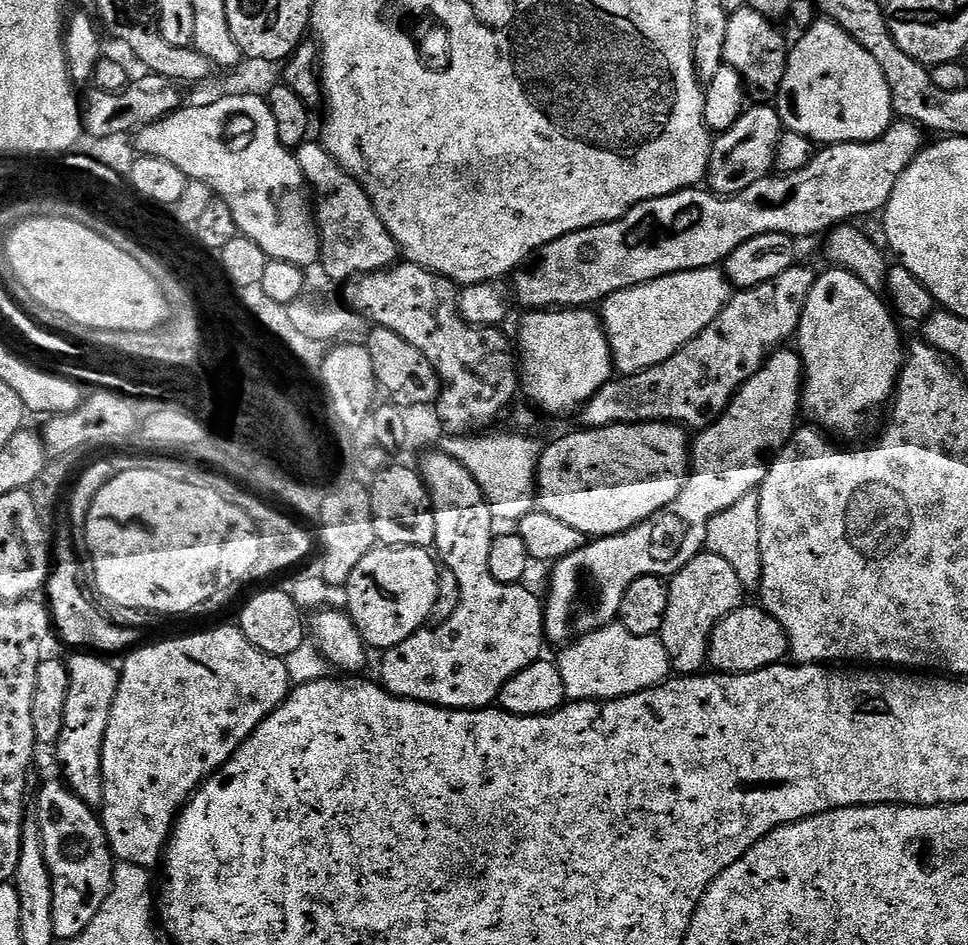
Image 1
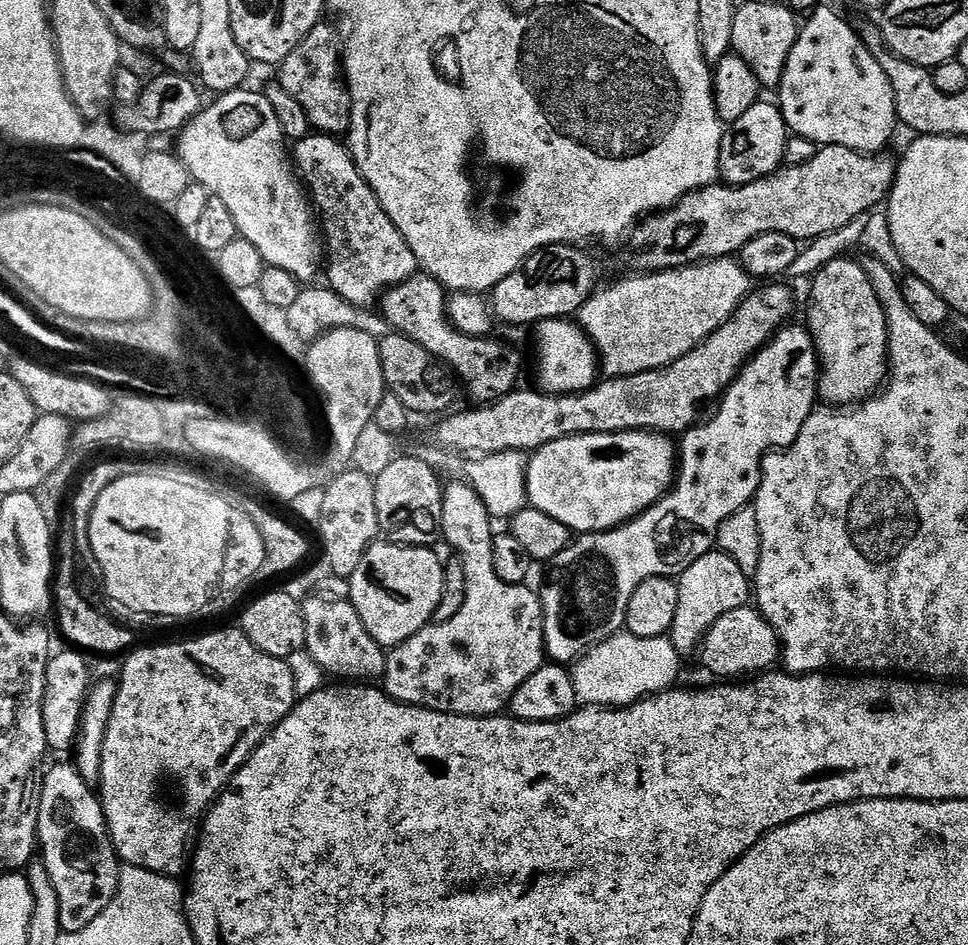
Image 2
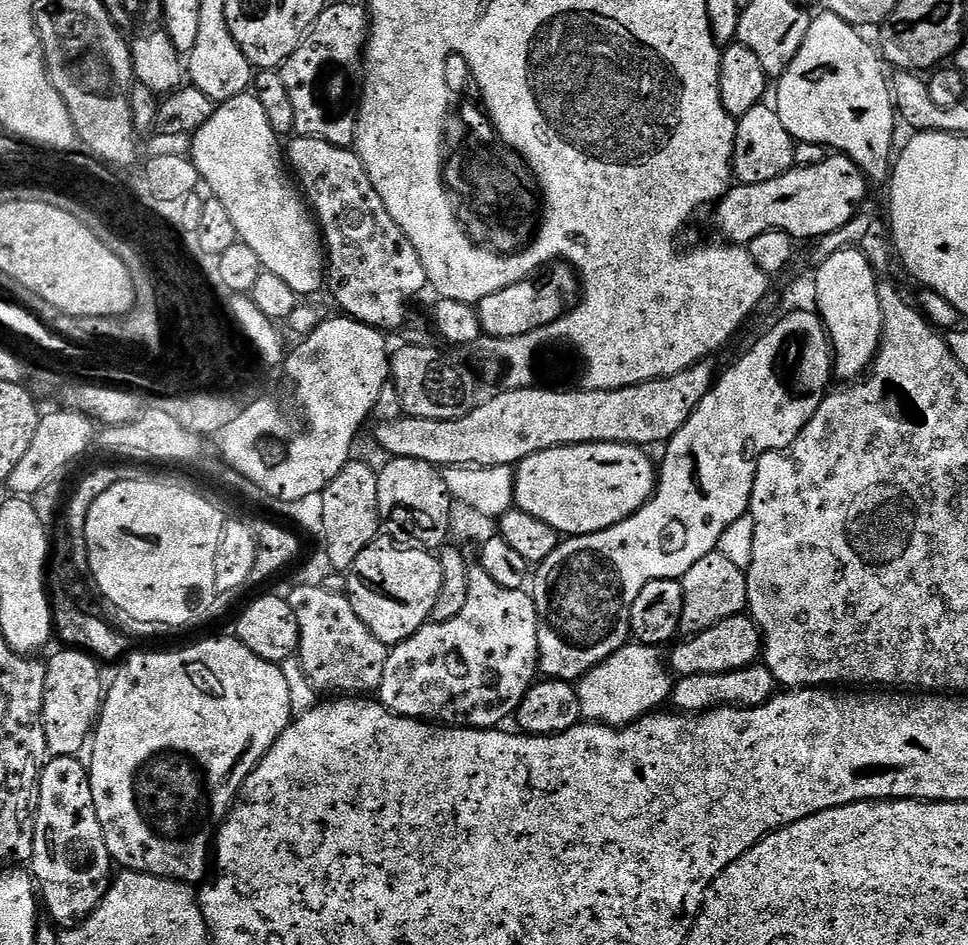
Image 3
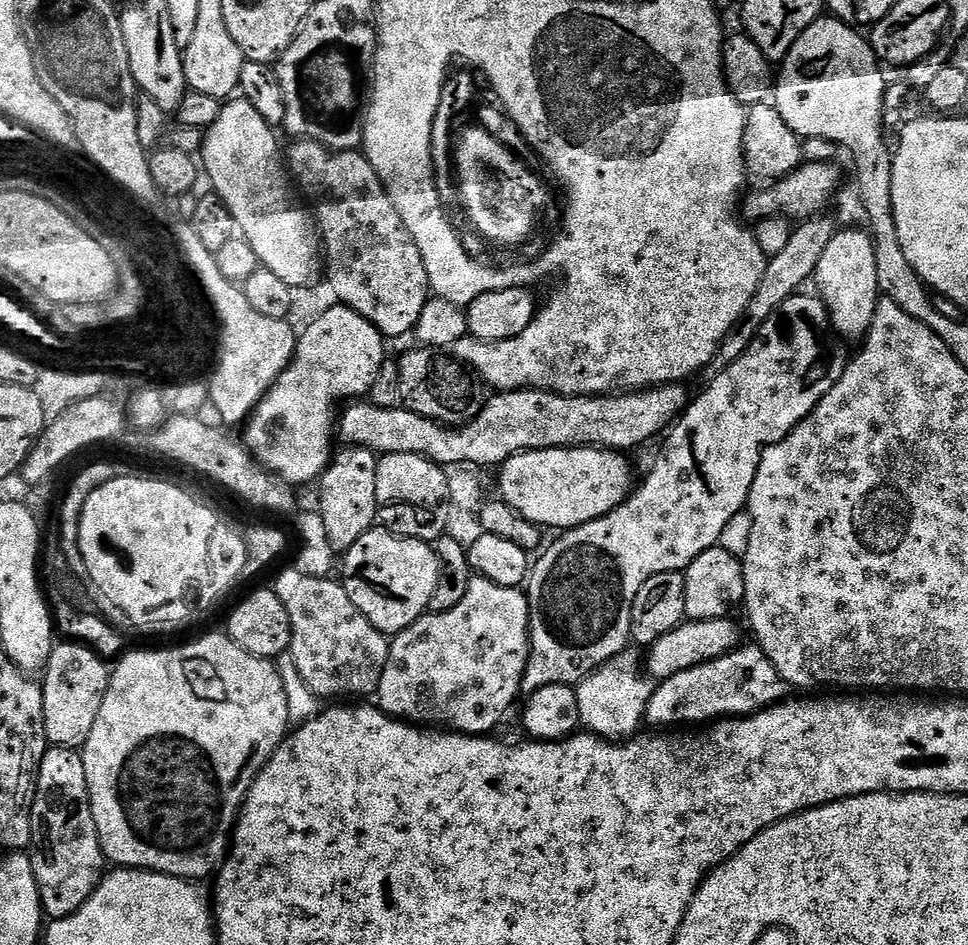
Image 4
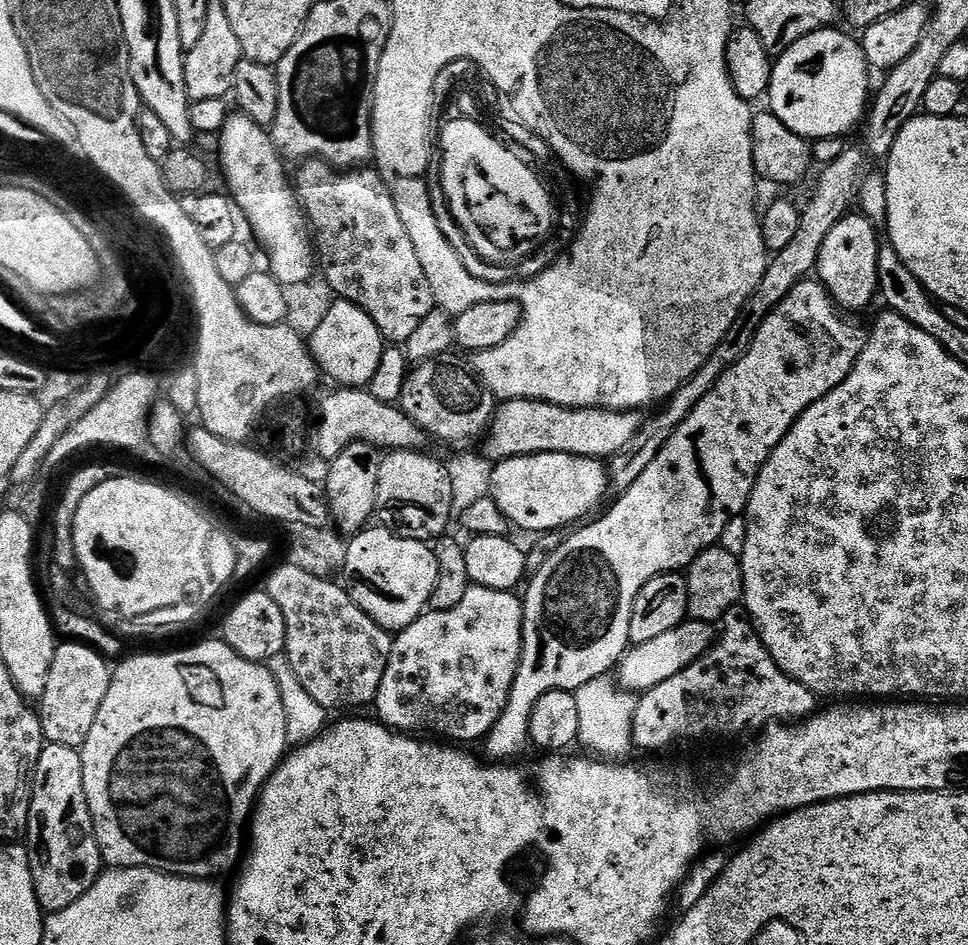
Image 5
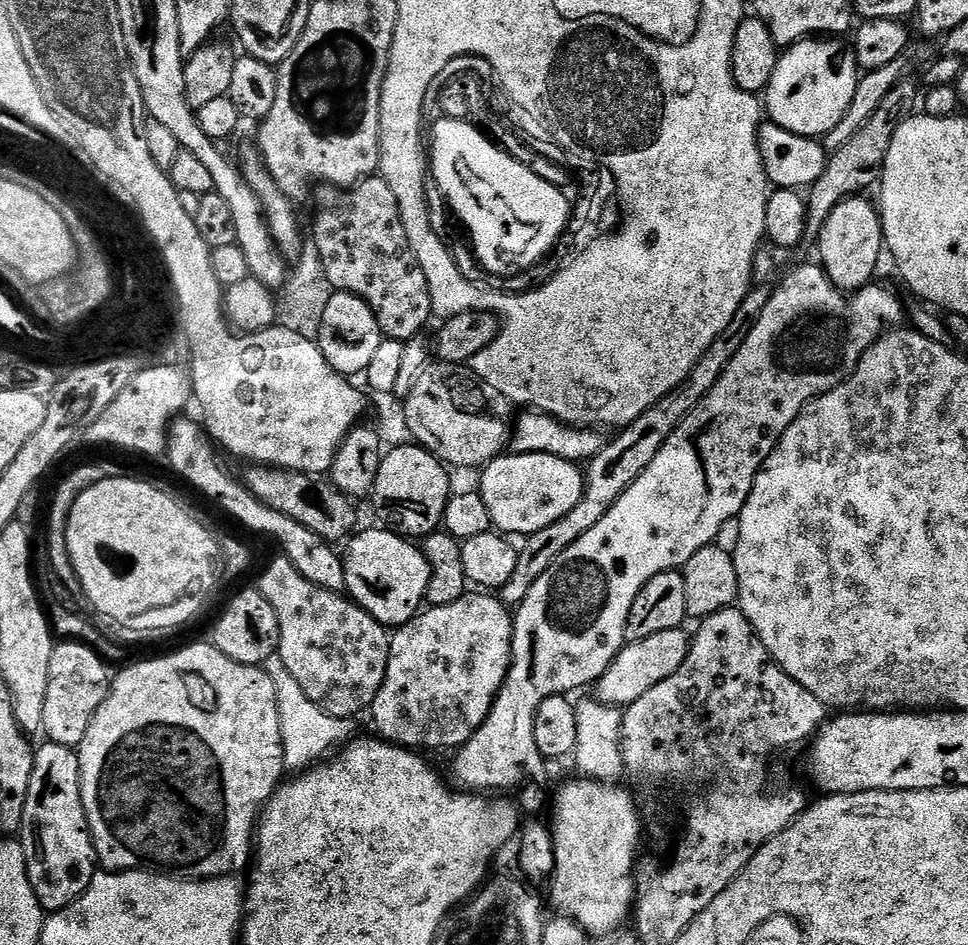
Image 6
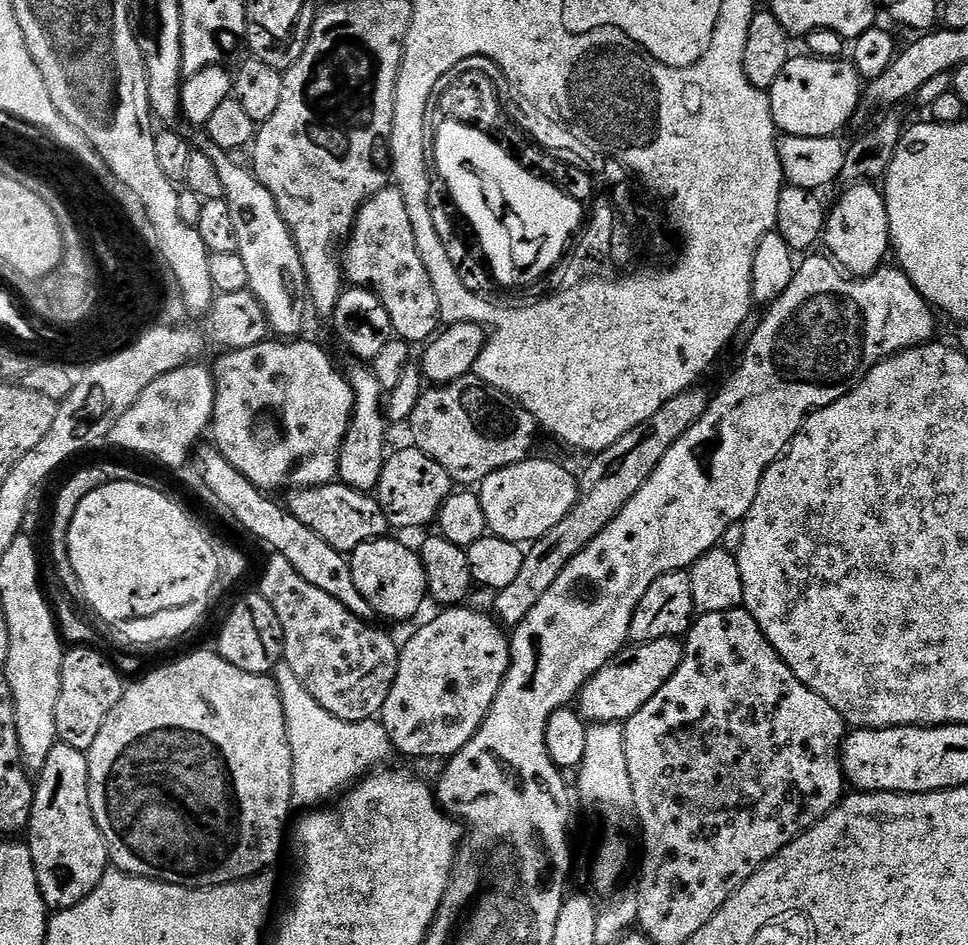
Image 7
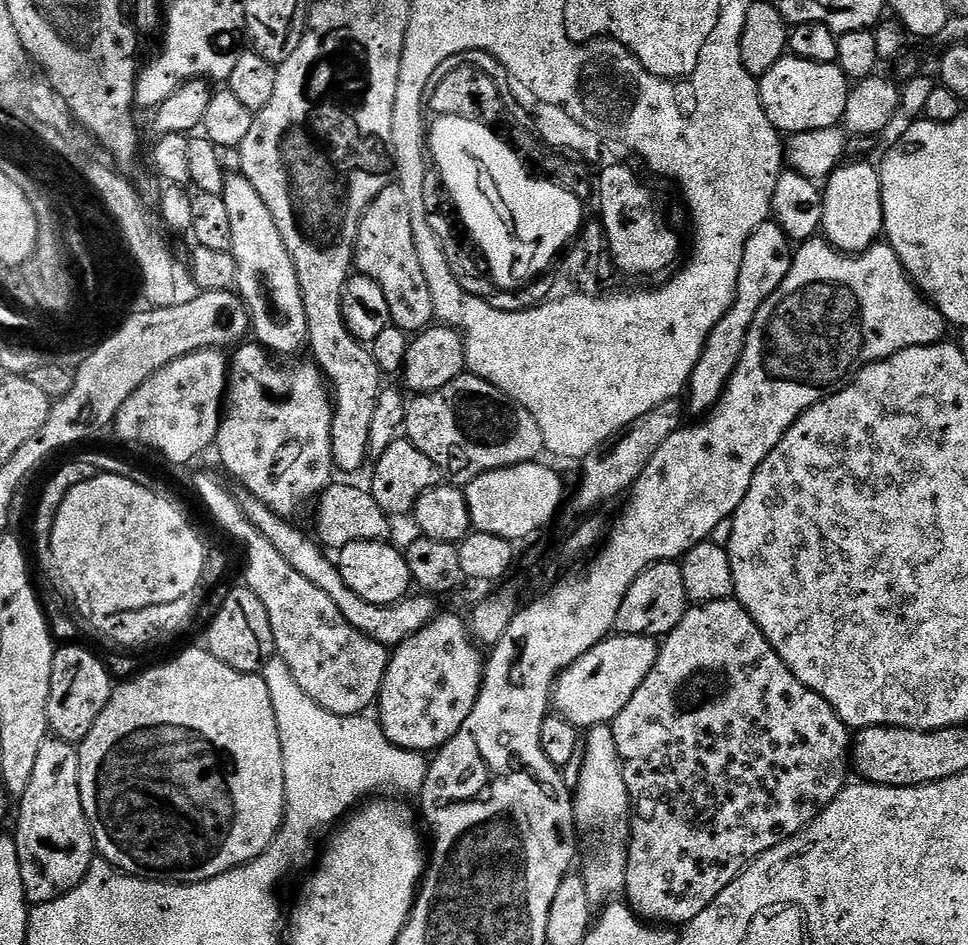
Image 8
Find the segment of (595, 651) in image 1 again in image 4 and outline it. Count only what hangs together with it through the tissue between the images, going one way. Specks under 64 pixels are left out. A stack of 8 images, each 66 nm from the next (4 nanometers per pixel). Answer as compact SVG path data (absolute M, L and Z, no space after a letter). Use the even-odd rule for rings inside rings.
M625 650L619 656L605 662L602 667L585 676L579 684L575 685L580 723L591 735L613 742L620 742L631 737L639 729L636 727L639 726L640 720L642 724L645 719L648 702L652 697L654 687L653 681L641 669L640 672L636 669L635 654L632 653L632 650Z

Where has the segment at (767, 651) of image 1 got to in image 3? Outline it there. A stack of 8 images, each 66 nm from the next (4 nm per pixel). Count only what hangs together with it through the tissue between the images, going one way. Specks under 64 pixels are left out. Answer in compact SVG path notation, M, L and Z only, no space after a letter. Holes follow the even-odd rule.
M748 614L731 616L684 639L688 640L681 639L671 645L670 668L680 676L700 676L703 672L729 672L734 668L747 668L762 656L760 628Z

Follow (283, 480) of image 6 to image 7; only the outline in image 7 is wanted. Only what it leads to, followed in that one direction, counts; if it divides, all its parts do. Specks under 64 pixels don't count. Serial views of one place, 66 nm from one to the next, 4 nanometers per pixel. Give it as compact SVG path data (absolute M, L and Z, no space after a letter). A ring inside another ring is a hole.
M343 482L330 484L311 484L308 488L294 488L287 493L286 507L298 522L303 522L322 538L322 542L330 542L334 550L351 554L358 546L368 540L379 540L387 537L390 525L382 506L375 495L359 492Z

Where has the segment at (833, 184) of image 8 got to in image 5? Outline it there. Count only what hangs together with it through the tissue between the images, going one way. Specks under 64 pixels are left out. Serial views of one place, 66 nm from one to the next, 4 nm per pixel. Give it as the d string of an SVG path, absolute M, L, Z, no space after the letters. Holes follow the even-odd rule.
M849 214L841 218L838 226L826 234L826 242L822 242L815 275L835 300L837 309L845 313L856 314L852 312L862 311L872 299L877 299L878 250L882 240L876 236L879 236L878 229L865 216Z

